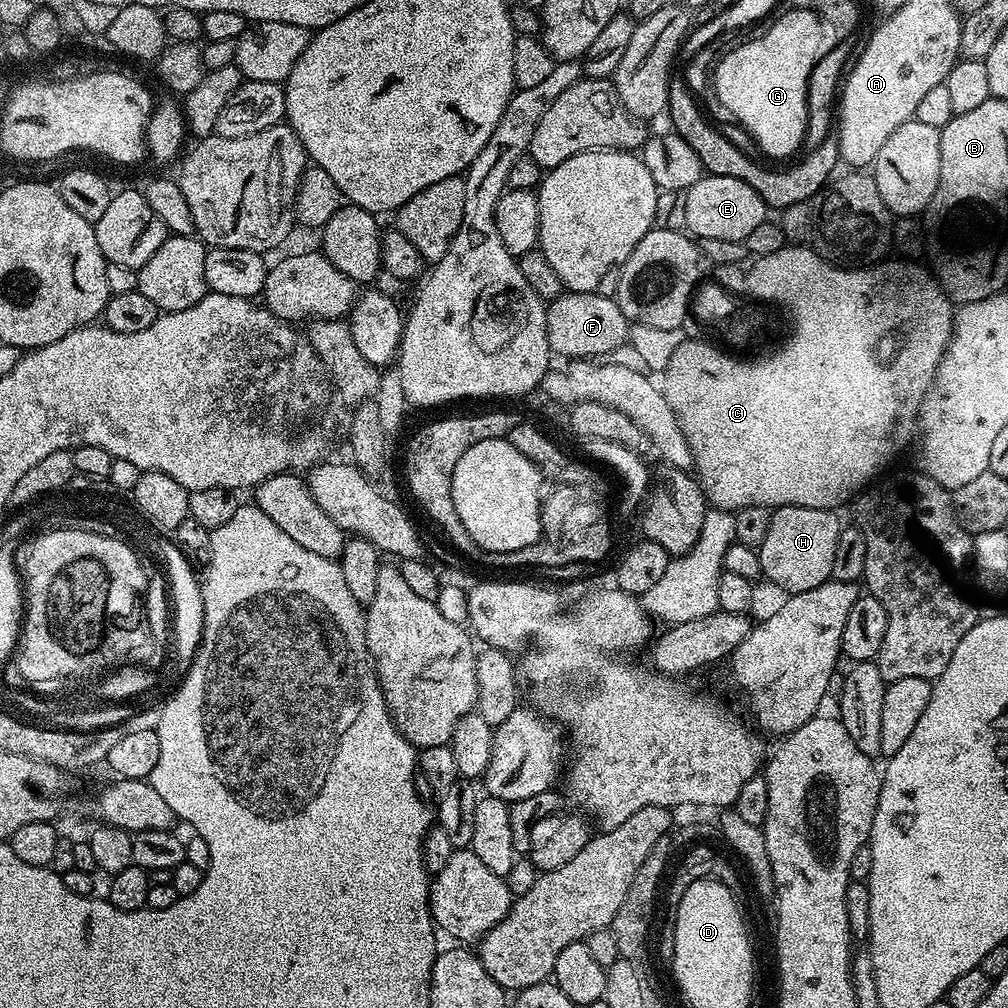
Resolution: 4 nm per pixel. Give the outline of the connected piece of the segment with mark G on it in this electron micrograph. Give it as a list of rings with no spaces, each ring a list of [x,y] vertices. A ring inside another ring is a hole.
[[[794,9],[785,11],[783,15],[773,19],[770,30],[726,54],[726,58],[722,58],[714,68],[716,96],[721,106],[753,137],[757,149],[768,156],[788,156],[803,145],[804,128],[808,124],[808,76],[822,51],[820,19],[815,13]]]

